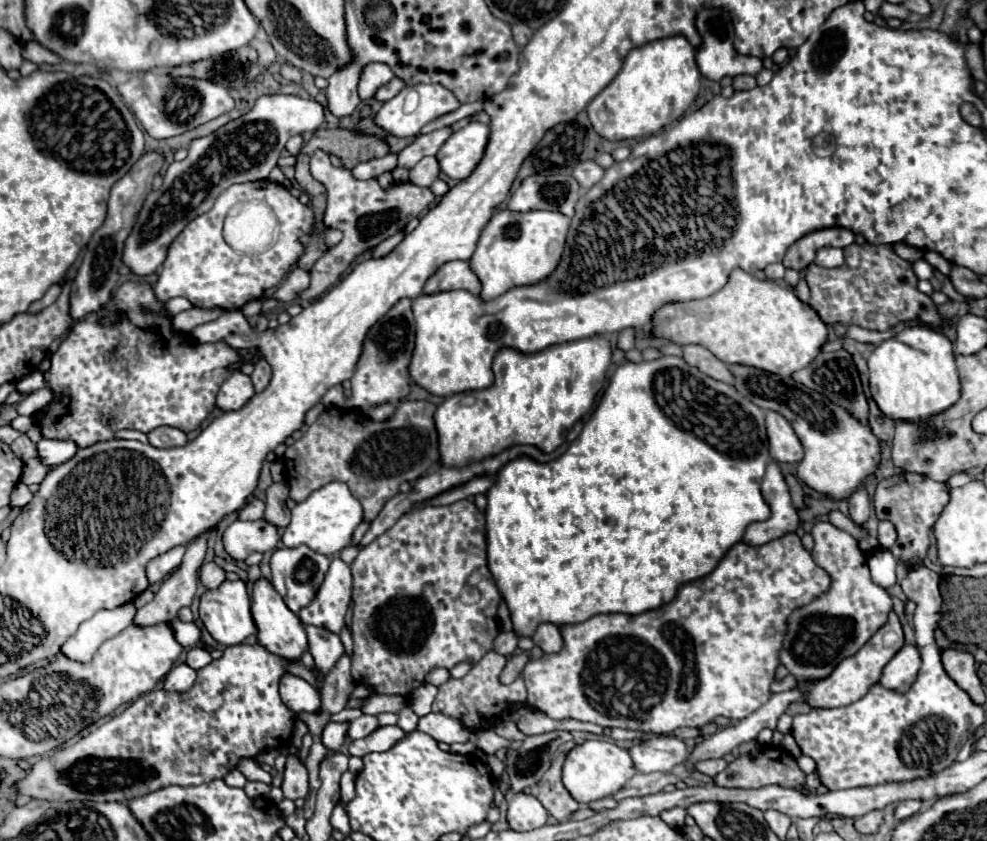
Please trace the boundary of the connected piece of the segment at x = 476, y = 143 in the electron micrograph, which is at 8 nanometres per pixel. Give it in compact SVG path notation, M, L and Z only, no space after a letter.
M473 121L463 129L455 131L435 155L441 171L455 181L469 177L475 165L483 157L487 139L489 139L489 127L479 121Z

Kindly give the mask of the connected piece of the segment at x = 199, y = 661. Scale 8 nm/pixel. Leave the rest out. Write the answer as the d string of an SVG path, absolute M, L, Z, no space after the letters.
M193 647L193 649L189 649L189 651L187 651L187 659L185 659L185 663L187 663L191 669L195 669L195 671L203 669L203 667L209 665L211 661L213 661L213 659L211 659L209 651L203 649L203 647Z

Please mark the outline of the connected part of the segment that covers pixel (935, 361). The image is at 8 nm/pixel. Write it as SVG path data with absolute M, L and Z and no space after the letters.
M923 325L905 327L871 353L869 387L881 413L895 421L917 423L947 411L961 397L951 341L943 333Z

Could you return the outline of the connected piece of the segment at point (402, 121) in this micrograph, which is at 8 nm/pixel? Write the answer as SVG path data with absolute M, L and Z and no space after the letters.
M417 85L417 87L403 87L393 99L385 101L383 107L375 113L375 125L379 129L383 129L385 133L389 135L395 135L395 137L415 137L419 135L419 131L433 119L445 115L445 113L451 113L459 107L461 103L457 103L455 95L441 87L441 85Z

